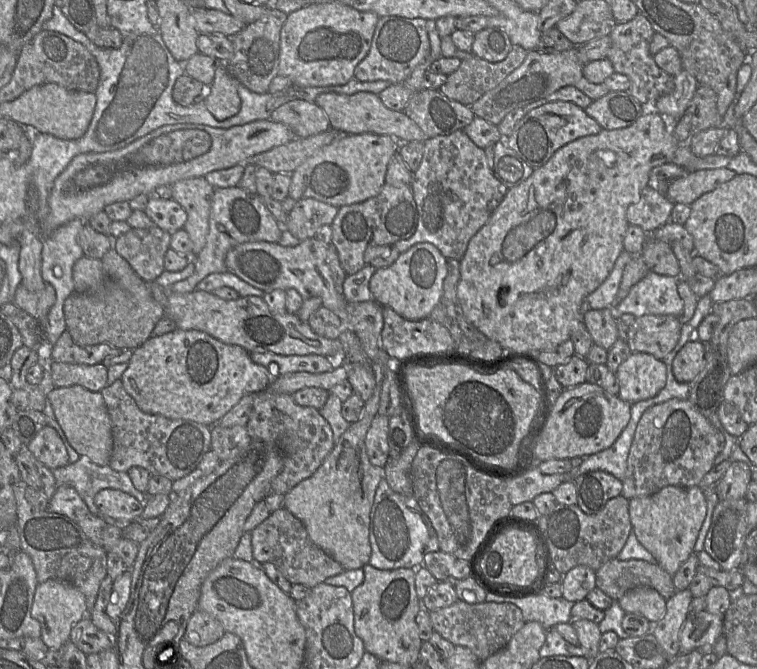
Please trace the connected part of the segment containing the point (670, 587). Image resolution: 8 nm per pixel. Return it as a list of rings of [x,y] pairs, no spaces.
[[[613,558],[595,571],[596,588],[613,601],[618,601],[628,591],[637,587],[650,587],[666,600],[675,592],[672,576],[657,563],[643,560]]]

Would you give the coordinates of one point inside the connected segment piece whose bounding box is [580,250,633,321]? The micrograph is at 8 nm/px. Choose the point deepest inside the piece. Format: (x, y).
(604, 296)

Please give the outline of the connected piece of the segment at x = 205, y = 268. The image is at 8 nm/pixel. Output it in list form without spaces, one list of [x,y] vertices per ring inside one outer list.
[[[238,186],[215,188],[209,216],[209,231],[206,243],[200,253],[191,259],[195,272],[192,276],[174,283],[168,293],[187,294],[196,289],[199,282],[212,273],[227,272],[225,257],[233,247],[249,242],[279,243],[282,226],[272,216],[256,191],[248,191]]]

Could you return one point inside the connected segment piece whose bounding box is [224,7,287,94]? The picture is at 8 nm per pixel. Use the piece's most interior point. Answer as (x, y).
(255, 60)

